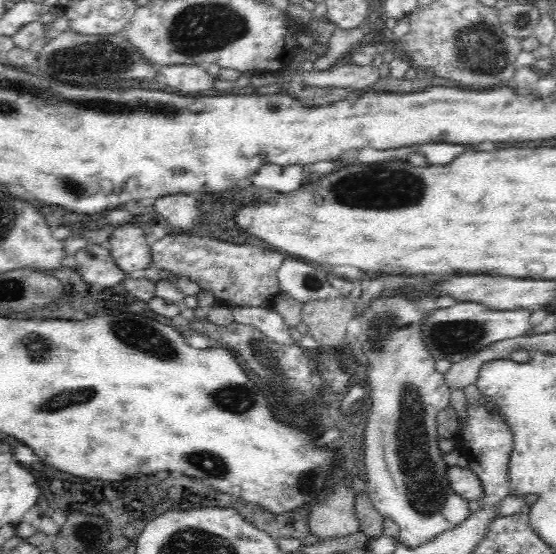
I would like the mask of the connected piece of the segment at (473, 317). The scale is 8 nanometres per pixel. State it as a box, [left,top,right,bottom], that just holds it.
[420,302,532,363]

